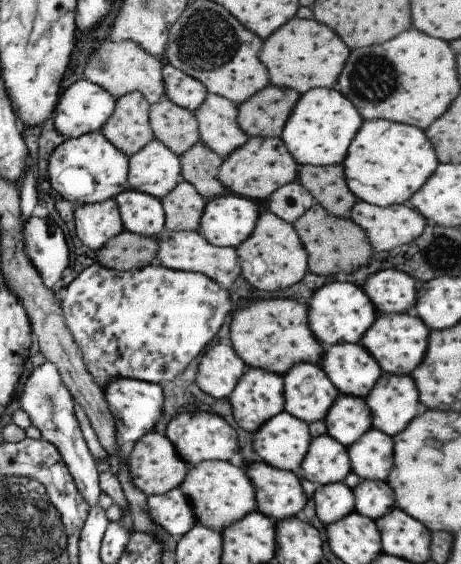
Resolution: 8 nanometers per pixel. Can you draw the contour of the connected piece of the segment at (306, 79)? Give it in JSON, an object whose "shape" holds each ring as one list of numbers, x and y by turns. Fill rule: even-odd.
{"shape":[[291,18,288,26,276,30,265,40,262,59,269,70,272,70,271,84,288,86,289,89,306,93,307,90,322,86,332,89,336,84,336,76,342,70,342,64,348,58,348,48,344,42,322,24,315,20]]}

